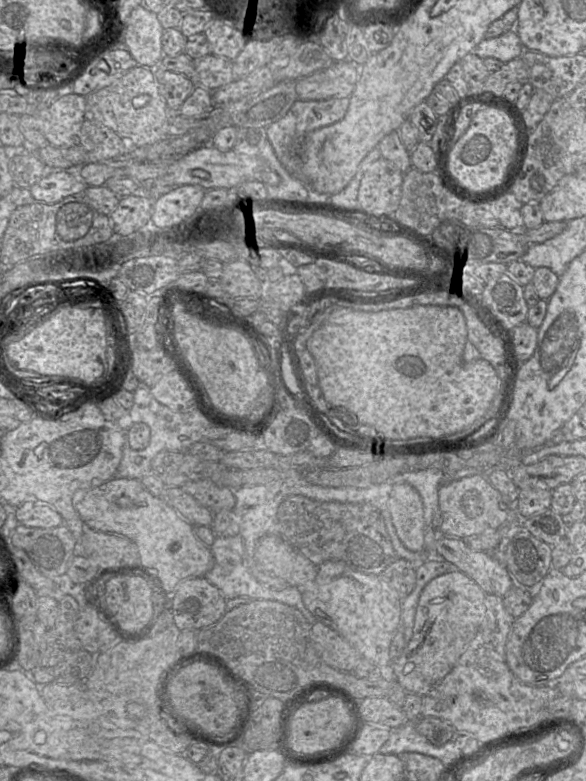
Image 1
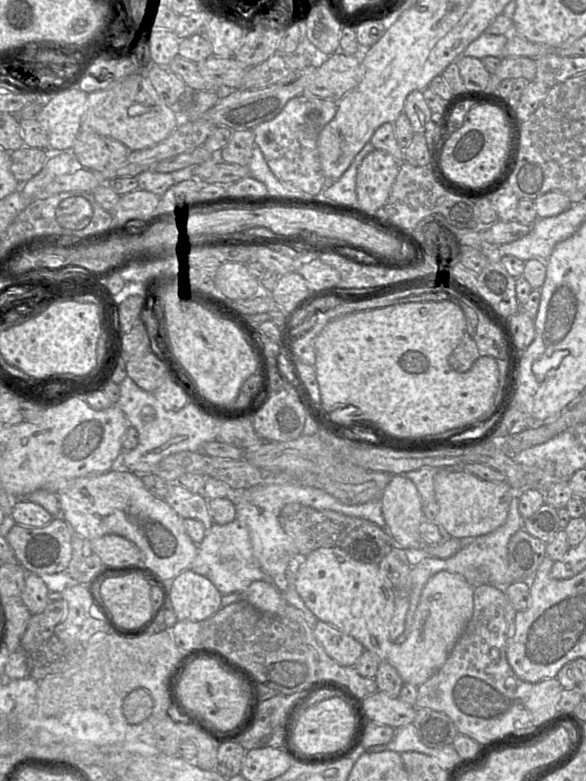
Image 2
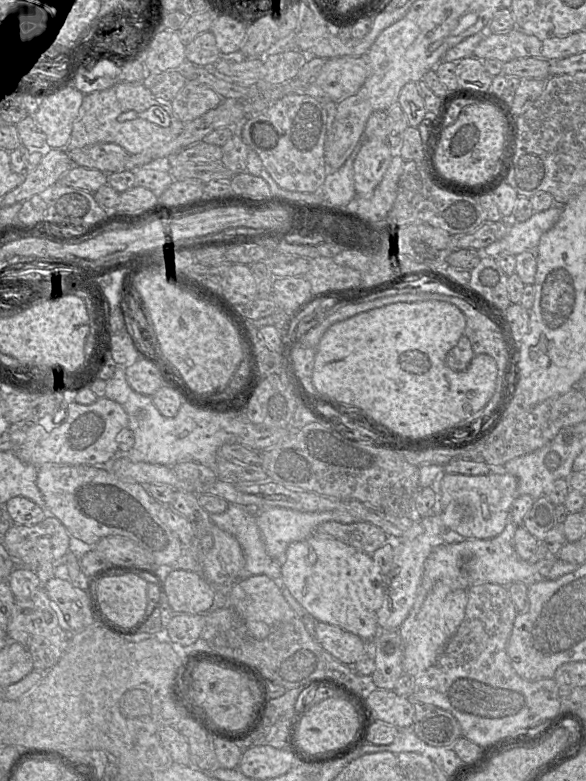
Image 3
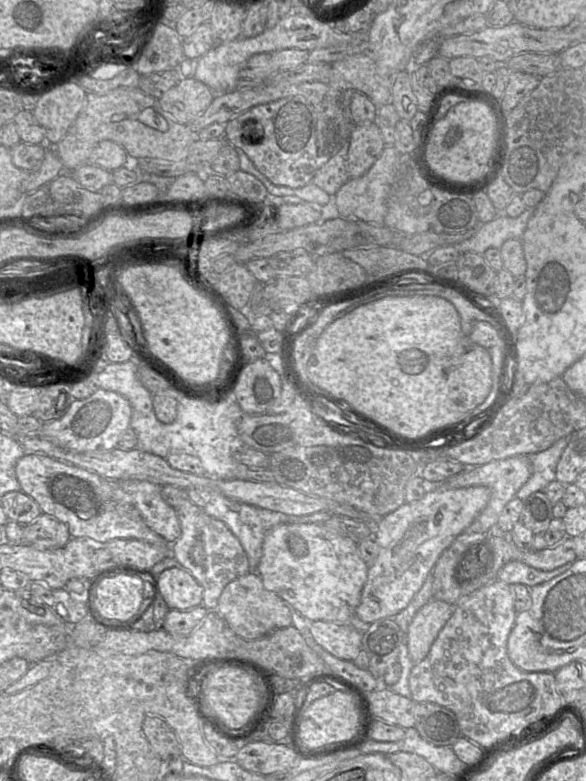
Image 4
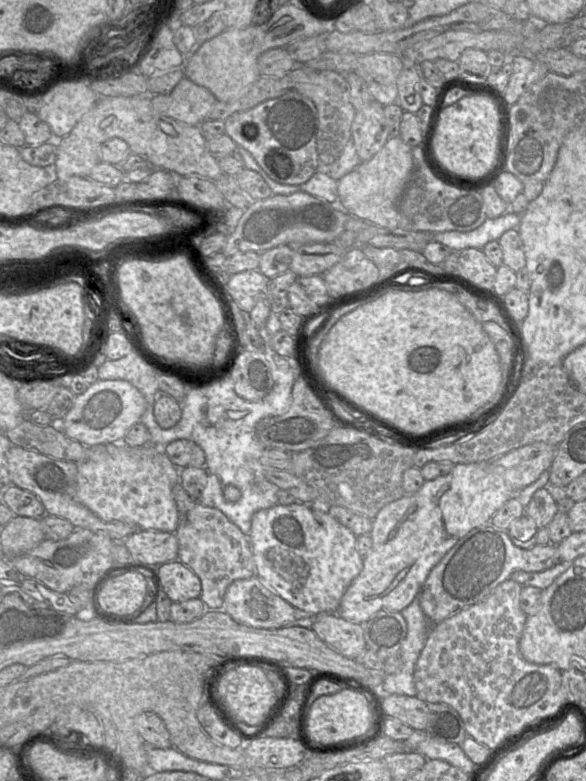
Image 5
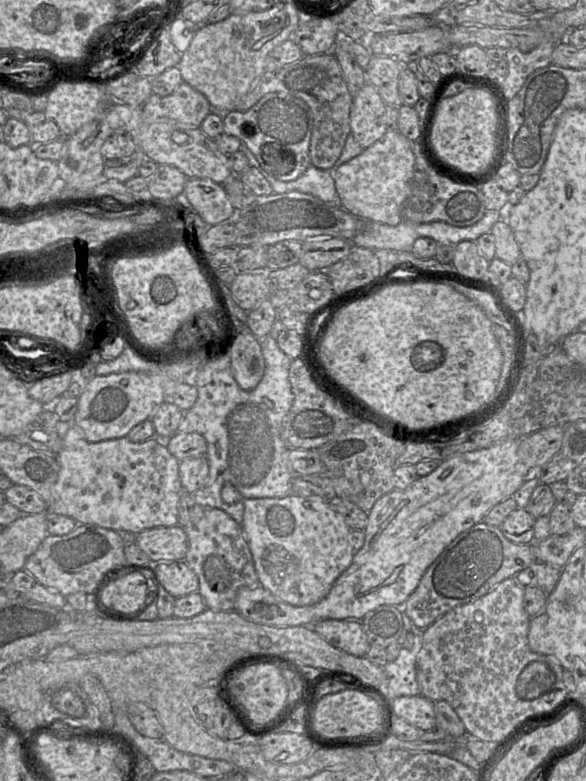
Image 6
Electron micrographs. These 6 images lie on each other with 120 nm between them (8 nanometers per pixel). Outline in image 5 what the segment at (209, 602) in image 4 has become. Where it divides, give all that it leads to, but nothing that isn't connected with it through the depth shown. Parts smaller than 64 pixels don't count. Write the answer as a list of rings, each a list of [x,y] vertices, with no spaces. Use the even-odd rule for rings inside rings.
[[[196,502],[191,510],[185,515],[181,515],[175,534],[179,545],[178,560],[199,577],[202,585],[200,599],[205,604],[207,610],[223,611],[224,595],[228,586],[236,580],[256,576],[256,567],[249,539],[220,510],[205,507]]]

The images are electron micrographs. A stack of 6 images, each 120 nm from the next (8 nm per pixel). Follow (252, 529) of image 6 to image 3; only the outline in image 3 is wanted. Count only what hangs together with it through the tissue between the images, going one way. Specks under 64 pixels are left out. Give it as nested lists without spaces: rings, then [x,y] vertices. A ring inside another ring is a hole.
[[[311,535],[290,544],[280,565],[285,586],[318,622],[338,626],[367,642],[380,630],[377,612],[387,581],[370,555],[331,536]]]

